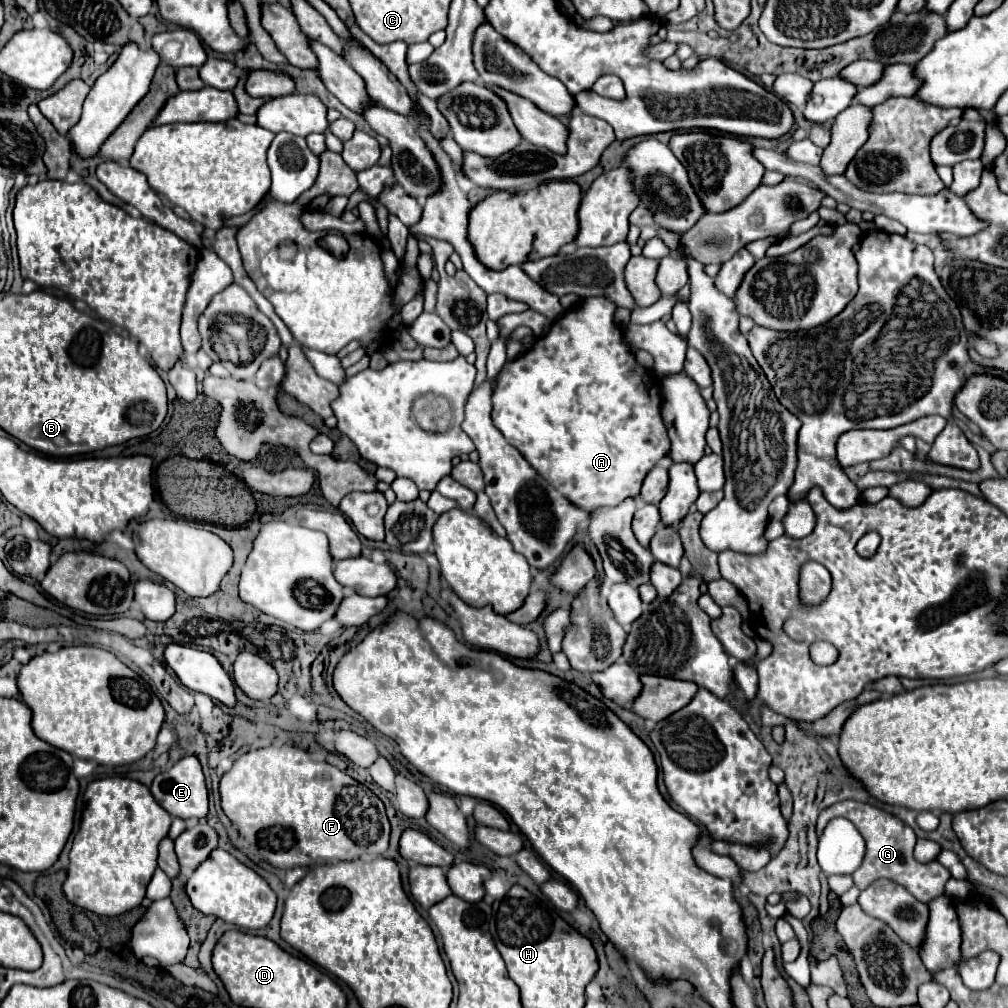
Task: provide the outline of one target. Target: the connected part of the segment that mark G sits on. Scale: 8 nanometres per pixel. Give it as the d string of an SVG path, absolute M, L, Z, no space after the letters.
M840 801L840 803L834 803L832 807L824 809L820 815L818 815L818 823L816 823L816 835L820 835L826 827L826 823L834 817L846 817L850 819L856 829L860 831L860 835L864 837L866 841L866 855L864 855L864 861L862 865L854 871L854 883L858 889L862 887L868 887L874 879L880 879L880 877L886 877L886 879L892 879L900 885L904 885L908 889L910 895L914 895L918 901L922 903L928 903L930 899L934 897L940 897L944 895L944 885L946 881L950 879L950 871L946 867L942 867L938 861L930 861L930 863L920 863L914 859L912 855L912 849L914 849L914 843L916 843L916 835L914 831L904 823L900 821L896 815L890 815L886 811L882 811L880 807L874 807L870 803L860 803L860 801Z

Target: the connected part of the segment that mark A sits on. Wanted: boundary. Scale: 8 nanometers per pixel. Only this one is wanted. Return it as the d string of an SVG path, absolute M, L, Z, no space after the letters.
M606 297L580 299L578 305L570 307L562 315L562 319L552 323L548 333L544 337L536 339L534 345L522 357L518 357L514 361L508 361L502 367L502 371L498 373L498 377L494 381L494 391L492 391L492 421L494 421L494 427L498 431L502 431L502 435L522 453L522 457L530 463L530 467L536 469L536 473L540 477L544 477L552 487L560 489L562 495L570 503L574 503L576 507L582 507L586 513L592 513L592 511L602 509L602 507L616 507L624 499L636 497L640 493L640 487L642 487L642 481L644 481L646 473L660 459L664 459L666 453L670 451L668 429L666 429L666 425L662 421L662 413L660 413L660 405L662 405L660 377L652 369L646 369L636 361L636 349L628 347L622 329L614 321L614 313L616 313L616 305Z

